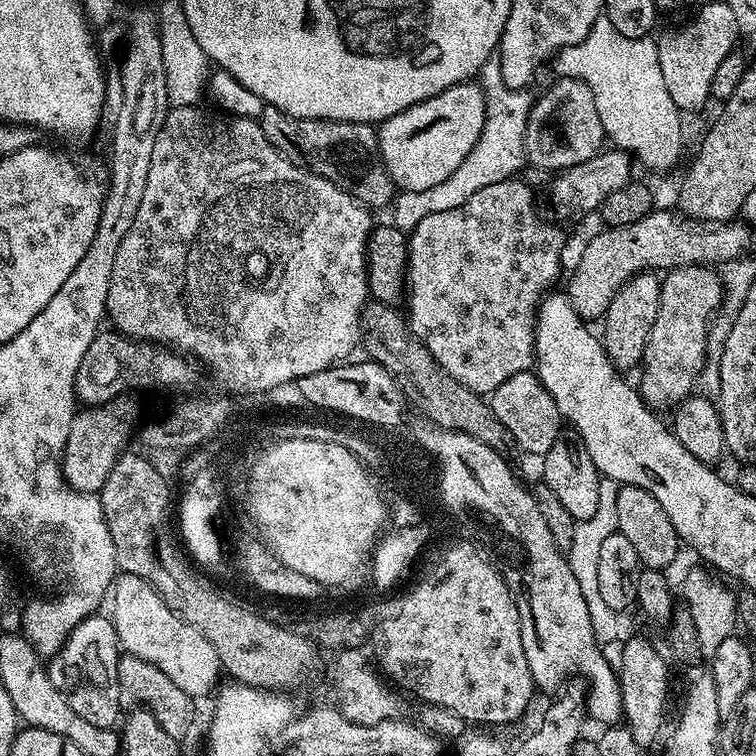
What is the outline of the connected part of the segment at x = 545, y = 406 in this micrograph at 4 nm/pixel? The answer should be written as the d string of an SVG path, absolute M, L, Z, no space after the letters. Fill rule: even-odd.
M529 370L514 374L514 378L506 378L498 390L490 393L492 412L506 426L506 430L512 435L513 445L536 458L543 458L554 446L554 442L561 439L560 424L562 417L558 406L554 406L554 398L550 398L550 390L542 386L540 377L535 371Z

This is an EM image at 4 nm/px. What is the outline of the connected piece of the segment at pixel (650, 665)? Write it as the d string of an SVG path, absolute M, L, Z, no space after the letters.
M640 636L630 637L620 652L618 675L624 711L622 724L630 730L641 750L648 750L664 728L664 707L668 704L668 665L669 661L658 652L655 643Z

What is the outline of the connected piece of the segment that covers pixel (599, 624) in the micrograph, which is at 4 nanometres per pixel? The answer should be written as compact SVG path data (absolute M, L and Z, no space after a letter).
M601 479L598 508L592 518L576 522L572 546L566 552L570 570L573 571L574 578L578 581L579 589L582 590L582 596L586 599L586 608L590 612L592 632L595 634L595 640L601 646L608 646L617 638L620 632L619 613L610 609L610 606L603 601L602 592L598 587L598 561L602 541L608 536L617 533L617 490L618 485L615 480Z

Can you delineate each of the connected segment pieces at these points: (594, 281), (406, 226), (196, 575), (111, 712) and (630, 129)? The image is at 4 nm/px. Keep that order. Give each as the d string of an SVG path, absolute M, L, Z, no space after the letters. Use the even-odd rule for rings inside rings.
M653 210L631 226L605 227L604 232L598 233L581 250L580 261L568 280L566 295L585 322L599 321L605 316L620 287L642 271L671 270L691 264L719 266L743 257L749 251L749 229L743 223L689 220L687 216L673 212Z
M496 58L486 61L480 67L478 83L484 89L486 122L474 150L470 150L470 154L462 158L462 166L458 166L458 170L454 170L454 174L446 178L446 182L438 182L438 186L430 186L430 190L397 191L390 205L390 223L398 230L411 234L418 222L422 222L422 218L439 214L441 210L454 210L454 206L462 206L462 202L474 198L478 190L494 186L494 182L513 179L526 168L524 139L526 122L534 103L533 93L519 88L508 88L502 78L500 61Z
M125 451L118 458L114 470L110 470L110 478L106 478L98 493L102 502L102 514L106 514L106 526L110 526L110 538L114 538L117 567L122 572L148 581L172 611L200 630L216 649L221 669L229 673L233 681L261 690L288 690L284 688L300 688L310 683L312 675L320 668L321 649L287 627L282 628L246 608L238 608L214 590L206 580L208 578L193 566L188 552L174 531L174 498L172 502L172 488L167 478L146 457L132 451Z
M100 615L87 616L74 628L67 642L51 657L46 671L58 692L86 722L99 728L113 729L124 708L117 678L120 647L111 617Z
M601 14L594 22L590 34L586 34L582 42L557 52L550 67L561 77L579 78L590 94L594 94L594 106L598 106L598 114L604 119L605 137L611 143L613 140L616 143L613 145L619 151L631 154L639 163L641 160L646 167L656 172L664 172L674 167L684 152L684 124L680 121L682 111L666 90L658 62L658 50L657 41L651 35L626 38L626 34L618 34L618 30L614 30L608 16Z

